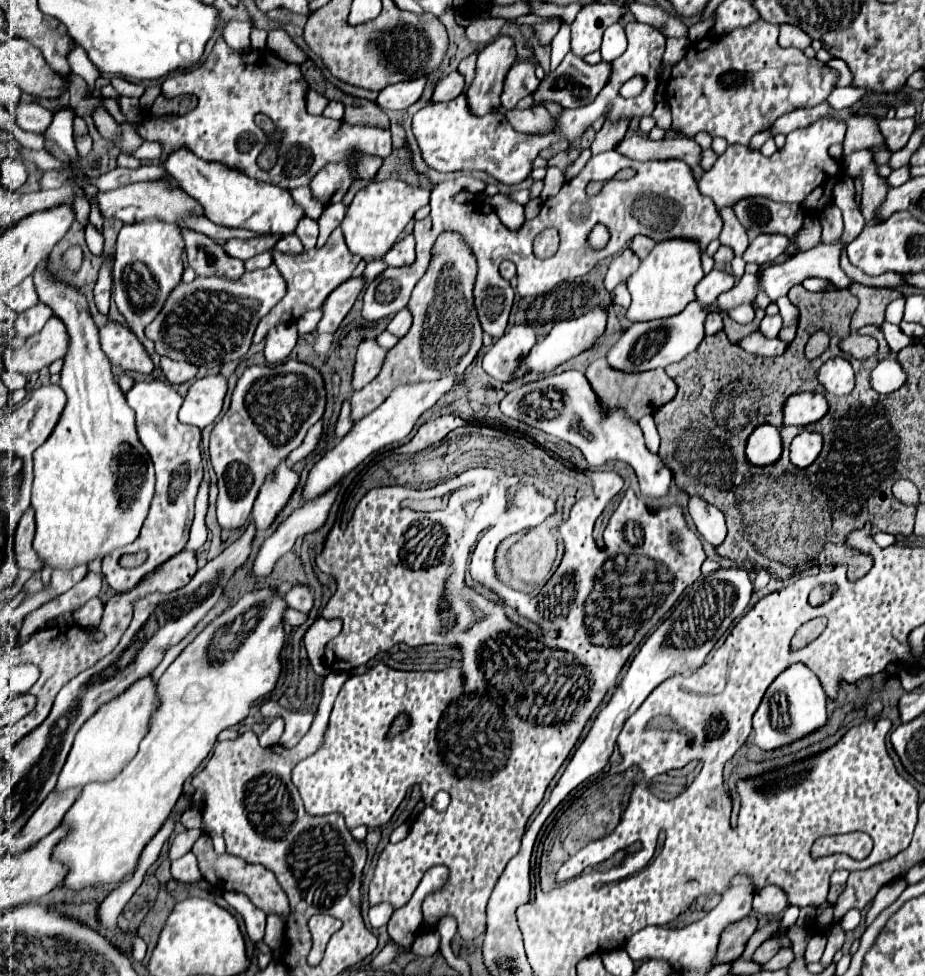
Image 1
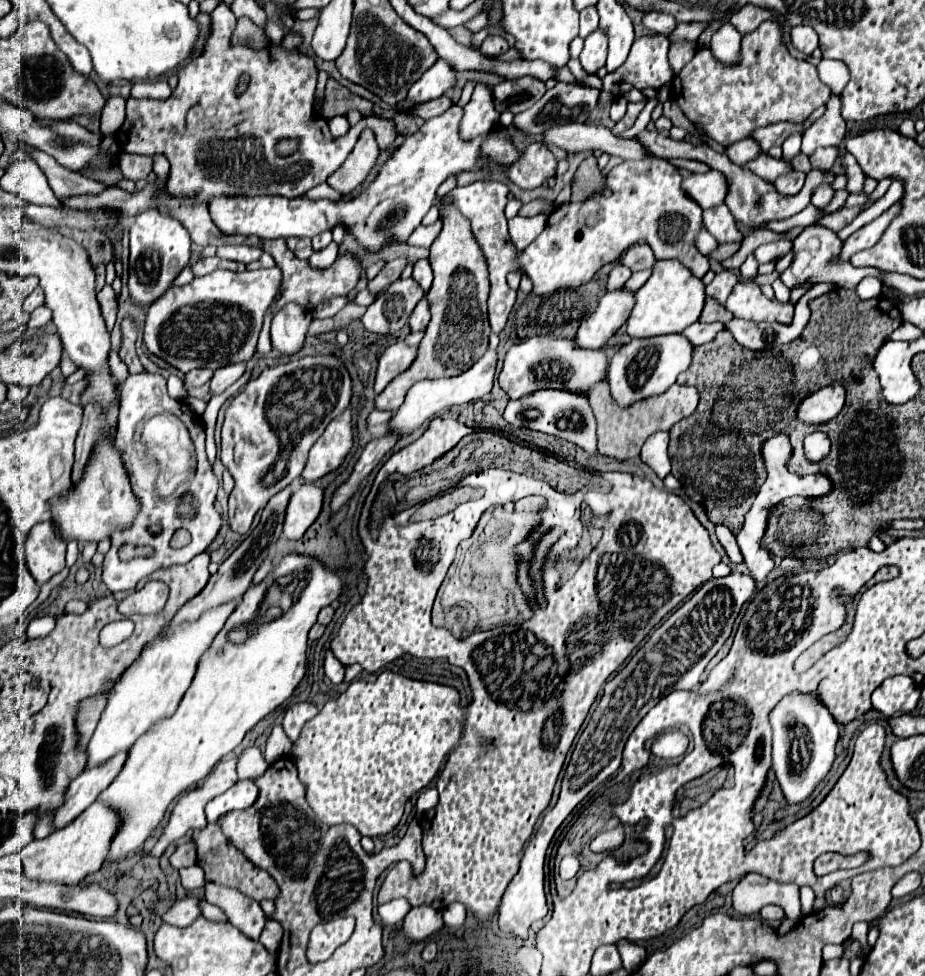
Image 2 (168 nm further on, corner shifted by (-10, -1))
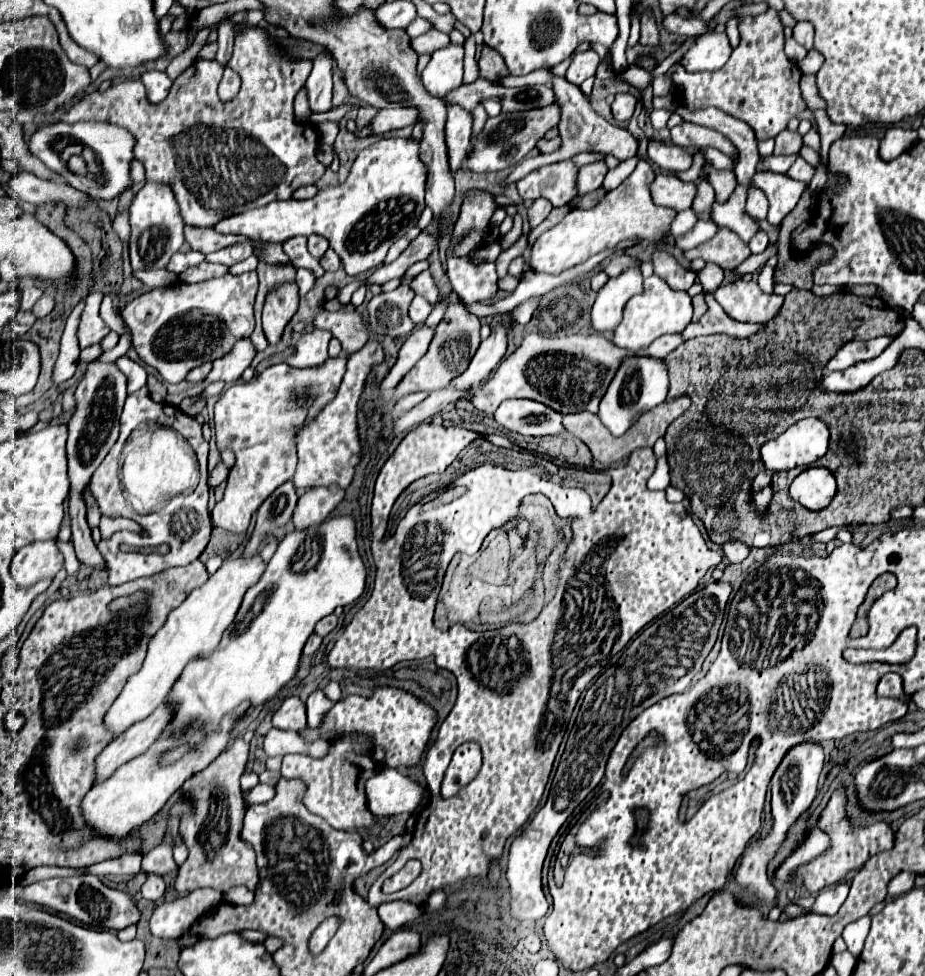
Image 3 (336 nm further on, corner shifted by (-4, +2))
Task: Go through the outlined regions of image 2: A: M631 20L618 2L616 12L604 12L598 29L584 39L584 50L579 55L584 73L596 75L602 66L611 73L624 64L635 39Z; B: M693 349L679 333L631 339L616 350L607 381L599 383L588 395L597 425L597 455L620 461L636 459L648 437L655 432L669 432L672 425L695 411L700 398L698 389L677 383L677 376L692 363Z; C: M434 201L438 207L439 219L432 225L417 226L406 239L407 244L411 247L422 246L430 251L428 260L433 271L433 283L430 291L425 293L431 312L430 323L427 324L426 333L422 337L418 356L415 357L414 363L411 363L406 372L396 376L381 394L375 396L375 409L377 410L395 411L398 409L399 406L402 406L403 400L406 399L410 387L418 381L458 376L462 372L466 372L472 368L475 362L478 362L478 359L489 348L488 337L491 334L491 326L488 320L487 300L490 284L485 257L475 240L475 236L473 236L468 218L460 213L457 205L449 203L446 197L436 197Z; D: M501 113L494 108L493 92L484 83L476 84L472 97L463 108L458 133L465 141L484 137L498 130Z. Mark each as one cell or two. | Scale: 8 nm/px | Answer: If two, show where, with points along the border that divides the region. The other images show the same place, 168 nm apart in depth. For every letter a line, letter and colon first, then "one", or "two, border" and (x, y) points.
A: two, border (598, 27), (607, 38), (605, 65)
B: two, border (607, 380), (609, 395), (620, 407), (628, 406), (647, 396), (657, 395), (676, 383)
C: two, border (439, 219), (441, 220), (441, 228), (429, 245), (429, 248)
D: one

